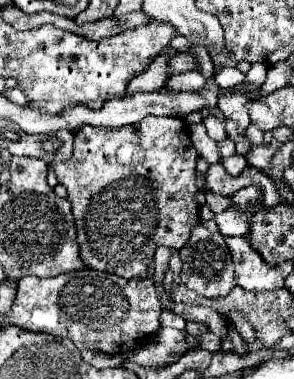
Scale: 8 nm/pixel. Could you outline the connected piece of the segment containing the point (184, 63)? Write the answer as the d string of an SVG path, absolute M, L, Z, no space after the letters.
M176 53L168 59L168 77L180 75L186 71L198 71L198 65L190 53Z

